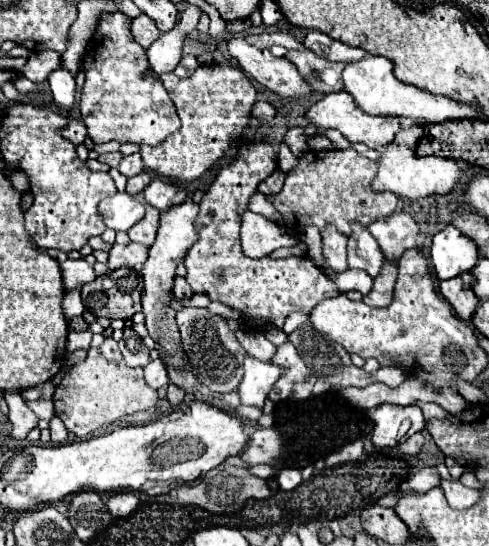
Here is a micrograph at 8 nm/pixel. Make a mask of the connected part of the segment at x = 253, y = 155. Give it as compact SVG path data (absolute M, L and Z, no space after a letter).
M252 141L238 147L238 157L234 163L226 165L206 191L200 201L200 215L196 219L196 229L200 241L188 251L184 265L188 269L186 281L194 293L204 293L212 301L220 301L248 317L256 327L274 325L282 329L284 319L294 313L306 313L324 299L336 297L336 285L328 275L318 269L306 255L286 257L286 259L250 259L240 247L240 223L244 211L248 211L250 197L258 193L258 185L276 171L276 151L268 141Z

